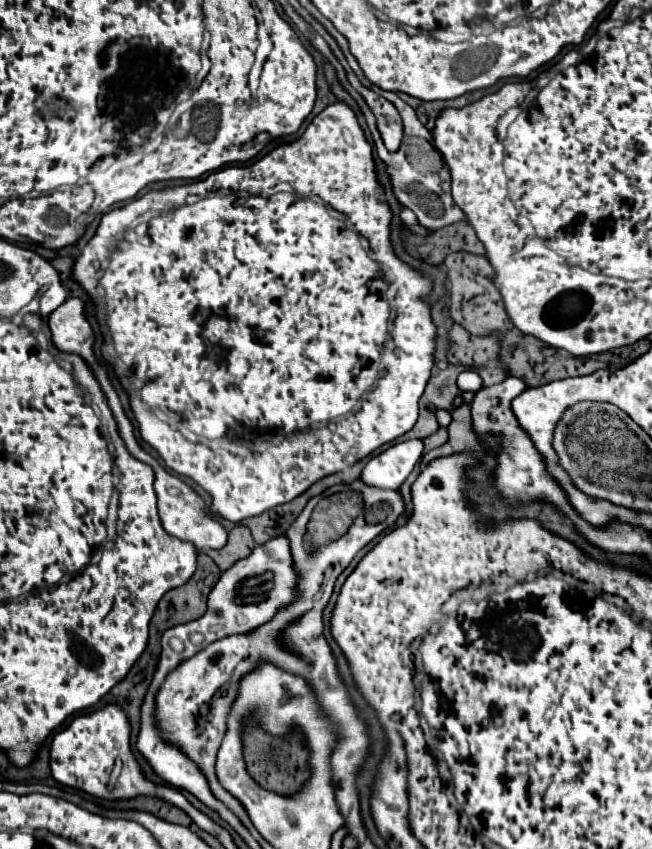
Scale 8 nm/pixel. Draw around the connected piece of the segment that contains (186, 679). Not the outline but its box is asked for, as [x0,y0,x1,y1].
[156,622,272,826]

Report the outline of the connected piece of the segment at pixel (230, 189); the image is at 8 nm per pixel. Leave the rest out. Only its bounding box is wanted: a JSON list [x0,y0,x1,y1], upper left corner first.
[74,102,436,522]

